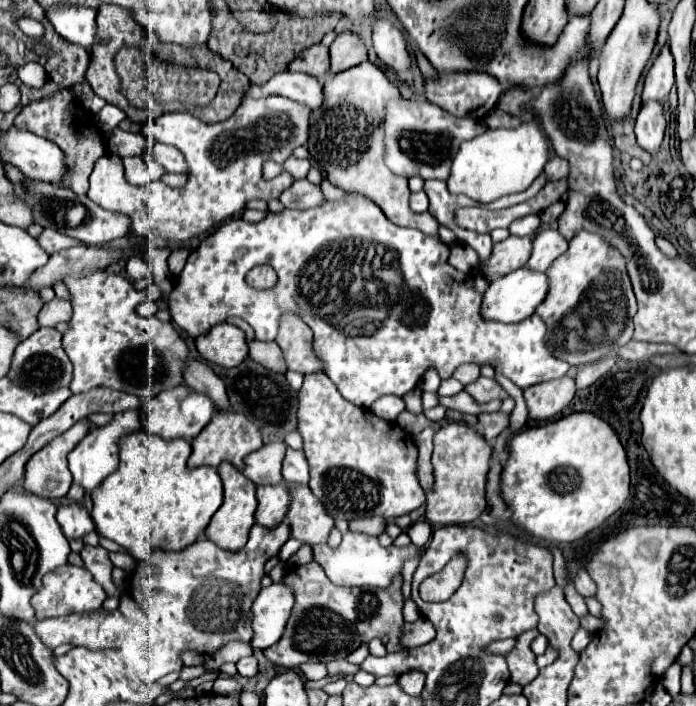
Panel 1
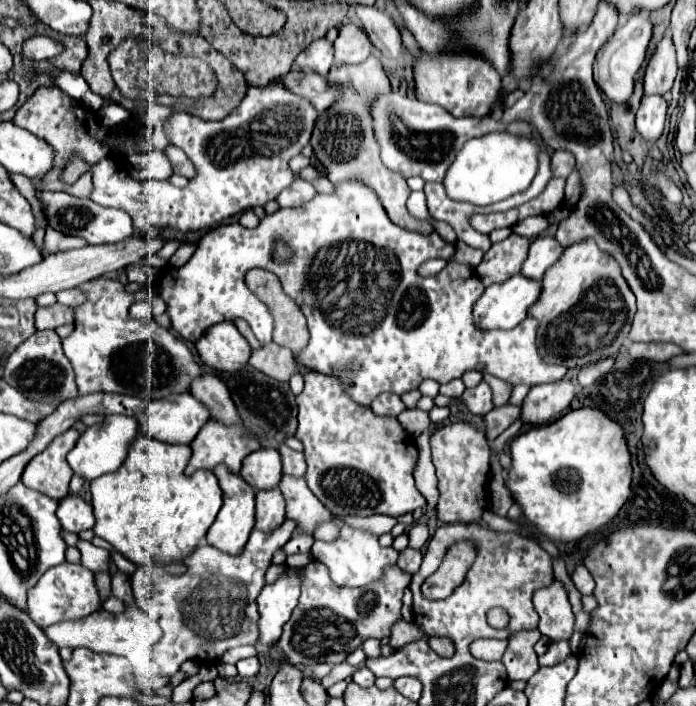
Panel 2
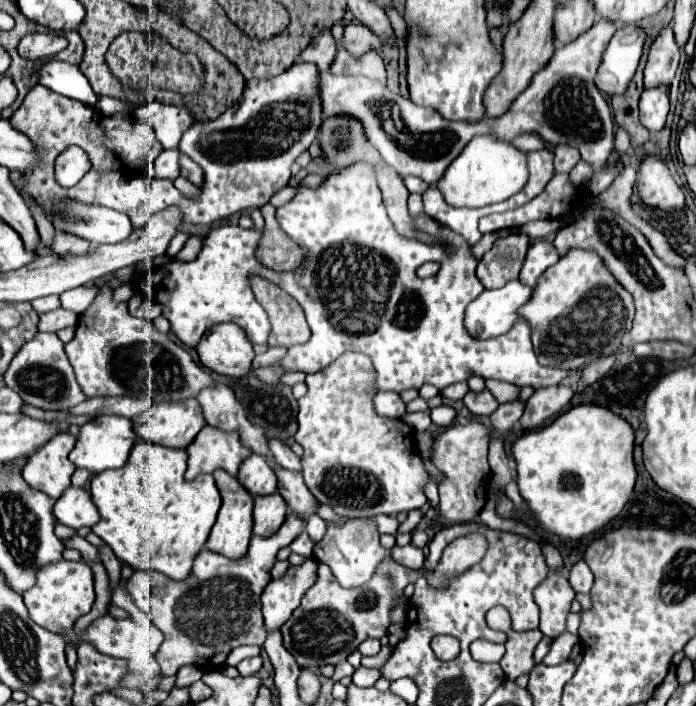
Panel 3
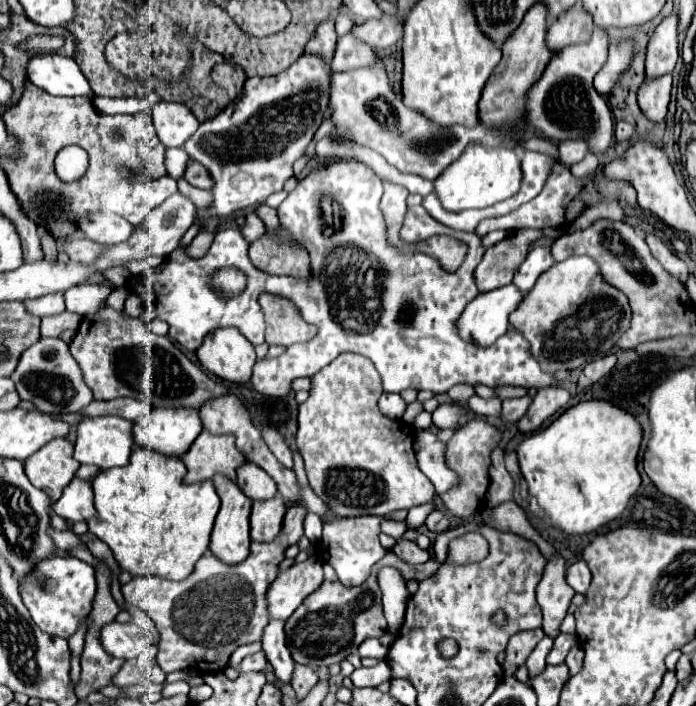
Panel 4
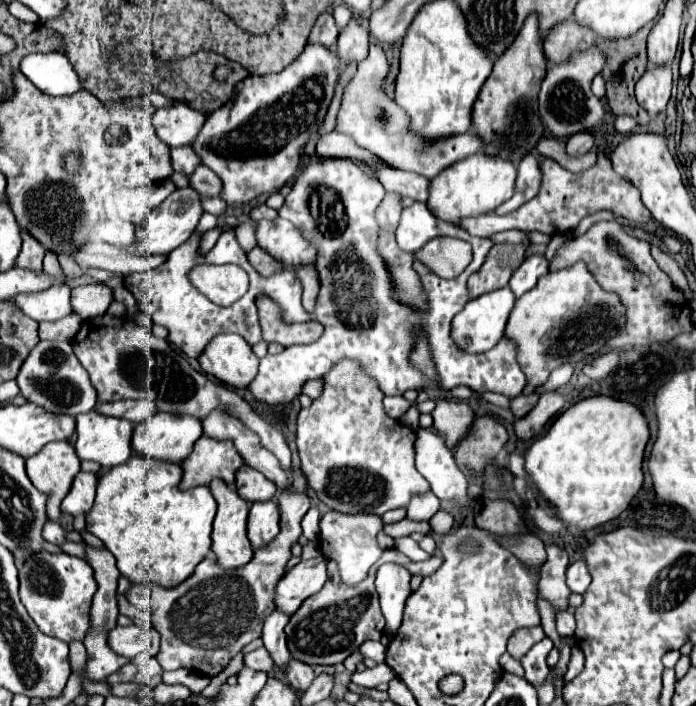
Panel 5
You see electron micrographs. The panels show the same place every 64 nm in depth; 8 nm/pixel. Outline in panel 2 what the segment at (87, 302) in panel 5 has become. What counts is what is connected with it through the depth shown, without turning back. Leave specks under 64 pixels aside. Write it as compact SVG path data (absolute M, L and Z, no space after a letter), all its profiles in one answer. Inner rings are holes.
M72 288L72 290L60 290L60 292L56 294L56 298L58 298L60 304L66 304L66 306L70 306L70 308L82 304L82 300L84 300L84 296L80 294L80 290L76 290L76 288Z

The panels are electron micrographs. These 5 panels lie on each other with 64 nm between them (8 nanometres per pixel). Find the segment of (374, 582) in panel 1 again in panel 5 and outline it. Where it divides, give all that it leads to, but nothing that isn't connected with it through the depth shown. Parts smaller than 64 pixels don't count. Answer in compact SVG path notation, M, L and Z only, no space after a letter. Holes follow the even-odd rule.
M326 512L320 520L320 550L326 558L338 564L338 572L344 584L354 586L360 584L370 566L382 556L382 548L376 542L376 534L383 529L384 522L381 516L375 514L338 514Z

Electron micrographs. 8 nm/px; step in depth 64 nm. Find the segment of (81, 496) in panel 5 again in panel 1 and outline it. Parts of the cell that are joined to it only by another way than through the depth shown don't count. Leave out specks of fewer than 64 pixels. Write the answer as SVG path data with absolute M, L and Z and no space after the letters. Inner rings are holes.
M68 504L62 506L56 514L62 532L68 540L82 540L88 532L96 530L92 516L86 512L86 508L82 504Z

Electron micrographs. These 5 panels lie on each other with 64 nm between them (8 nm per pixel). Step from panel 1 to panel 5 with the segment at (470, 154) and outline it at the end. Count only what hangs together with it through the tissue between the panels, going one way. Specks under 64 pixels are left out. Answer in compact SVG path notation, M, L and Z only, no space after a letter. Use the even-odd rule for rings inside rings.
M476 152L440 172L430 180L428 208L442 220L452 222L466 216L480 216L492 212L496 206L512 198L516 186L516 164L512 160Z

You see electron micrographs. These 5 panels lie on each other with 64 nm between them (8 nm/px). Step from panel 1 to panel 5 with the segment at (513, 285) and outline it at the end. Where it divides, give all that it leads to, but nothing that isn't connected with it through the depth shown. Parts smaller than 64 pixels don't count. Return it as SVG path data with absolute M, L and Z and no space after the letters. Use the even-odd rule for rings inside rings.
M508 286L470 300L464 306L464 310L458 312L452 320L452 336L456 338L456 344L464 346L466 352L486 352L494 348L498 340L504 336L508 314L512 312L514 304L516 304L516 294Z

